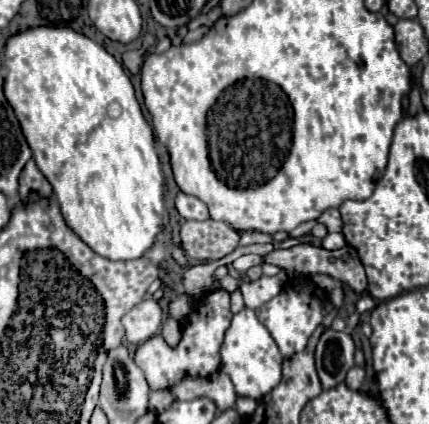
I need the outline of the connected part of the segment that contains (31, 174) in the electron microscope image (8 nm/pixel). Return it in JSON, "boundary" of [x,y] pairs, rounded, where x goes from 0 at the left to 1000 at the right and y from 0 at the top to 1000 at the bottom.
{"boundary":[[[70,375],[47,413],[47,469],[70,469],[70,455],[84,450],[98,465],[112,465],[121,455],[121,441],[112,422],[89,403],[79,375]]]}

